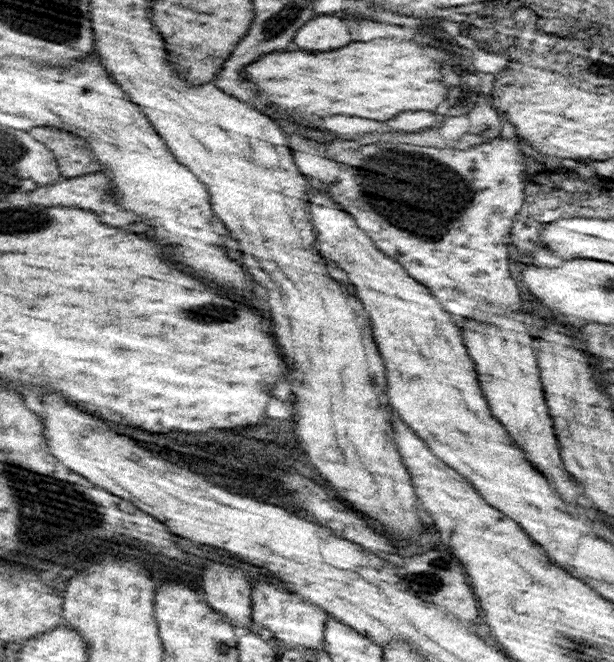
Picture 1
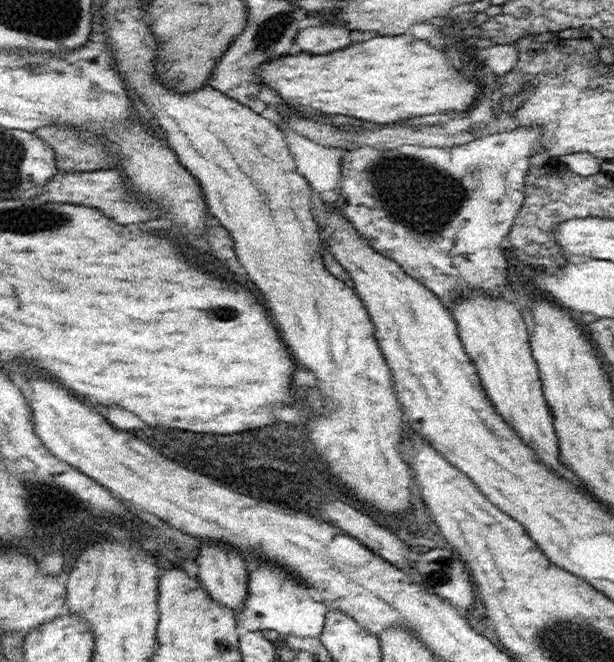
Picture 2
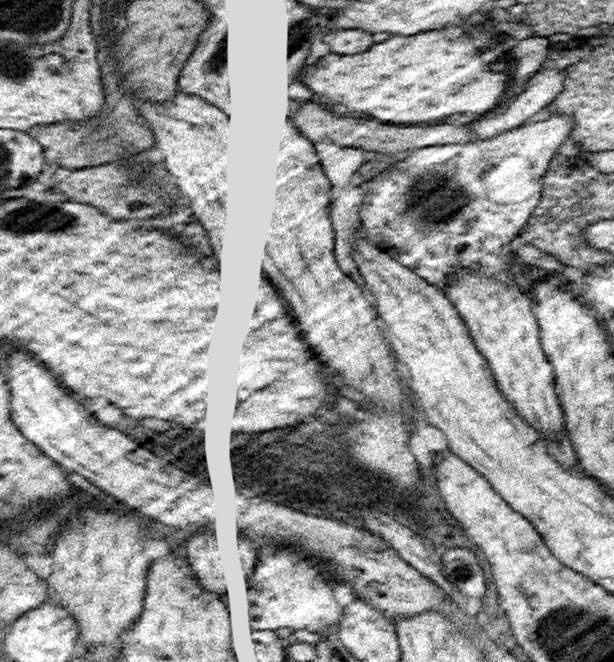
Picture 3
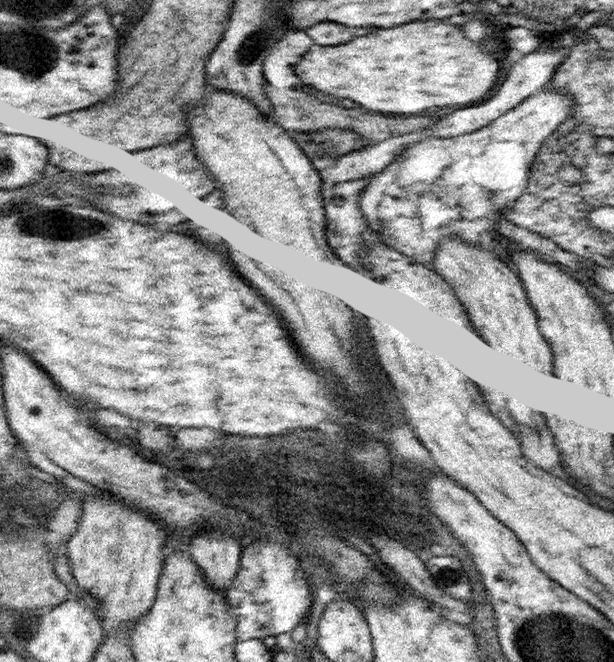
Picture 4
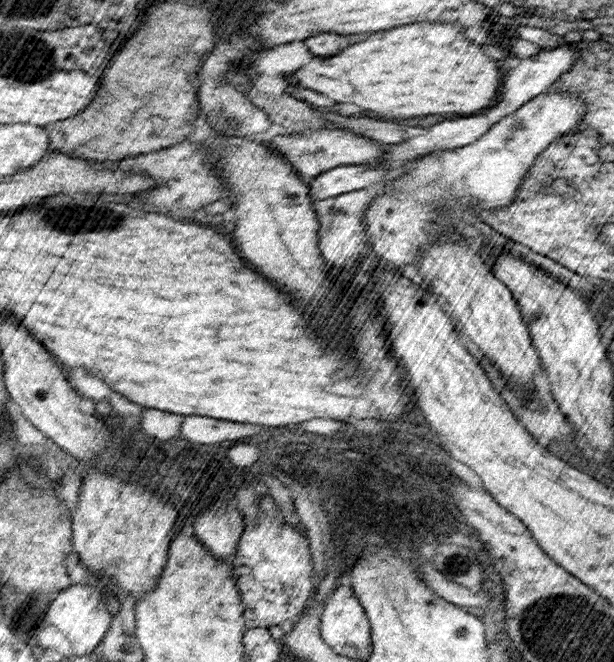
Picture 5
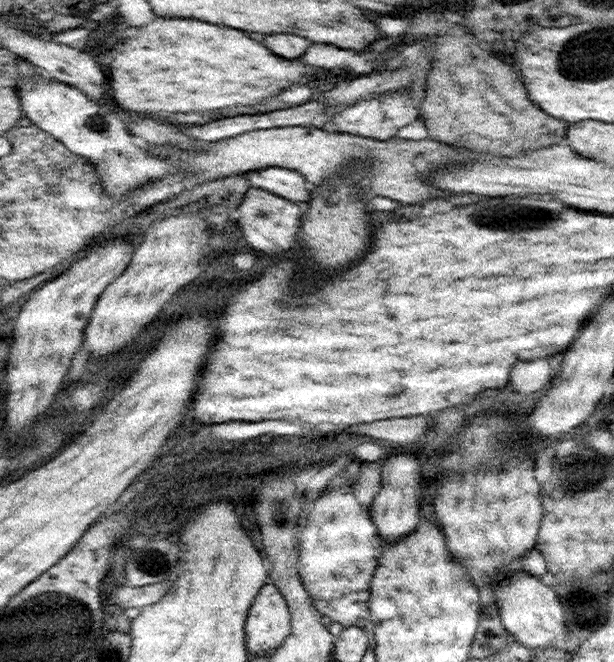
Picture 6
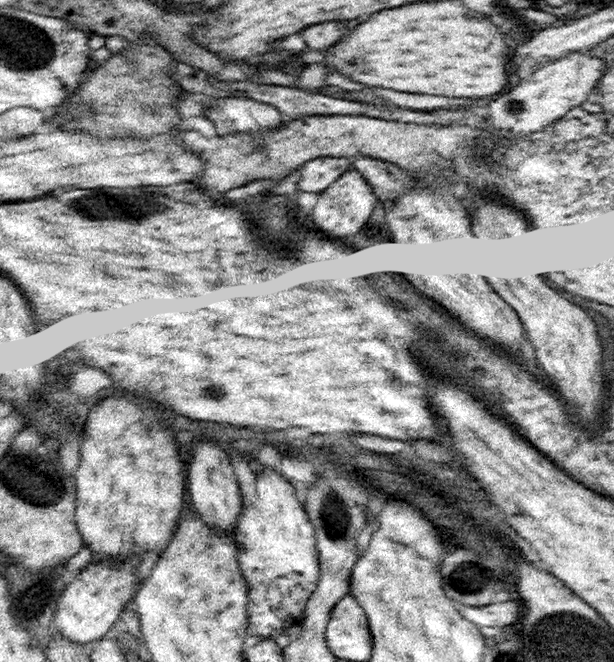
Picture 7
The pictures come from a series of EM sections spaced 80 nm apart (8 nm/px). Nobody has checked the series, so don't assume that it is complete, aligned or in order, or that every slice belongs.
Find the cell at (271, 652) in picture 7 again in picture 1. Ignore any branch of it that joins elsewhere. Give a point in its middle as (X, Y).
(257, 658)

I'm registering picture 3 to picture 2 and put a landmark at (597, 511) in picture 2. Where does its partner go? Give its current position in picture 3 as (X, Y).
(605, 511)

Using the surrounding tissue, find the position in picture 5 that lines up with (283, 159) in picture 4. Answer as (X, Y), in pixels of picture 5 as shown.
(278, 170)

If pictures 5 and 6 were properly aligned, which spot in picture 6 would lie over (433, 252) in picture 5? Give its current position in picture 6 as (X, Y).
(180, 252)

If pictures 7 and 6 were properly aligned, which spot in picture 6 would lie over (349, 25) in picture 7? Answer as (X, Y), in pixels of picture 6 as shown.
(261, 39)

